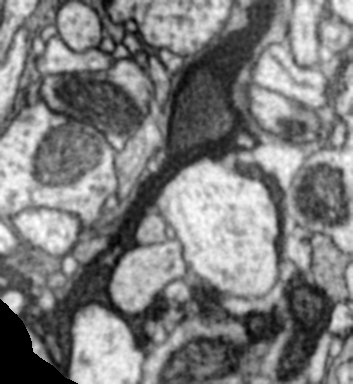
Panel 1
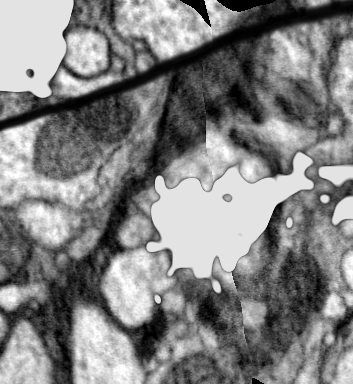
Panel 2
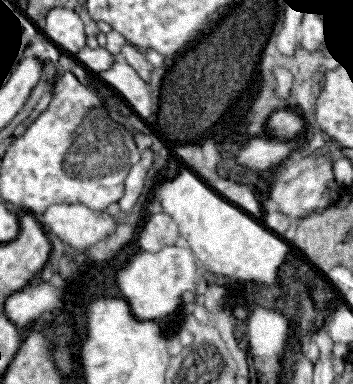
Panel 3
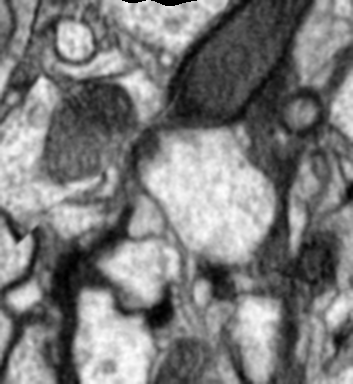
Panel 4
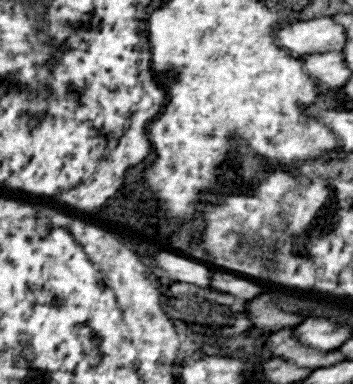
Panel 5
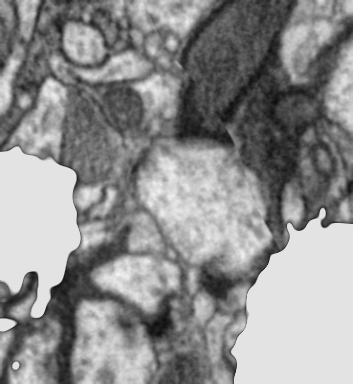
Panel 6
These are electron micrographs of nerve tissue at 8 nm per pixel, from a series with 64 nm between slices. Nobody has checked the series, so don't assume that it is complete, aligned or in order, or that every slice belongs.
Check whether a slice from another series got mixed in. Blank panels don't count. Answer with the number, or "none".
5

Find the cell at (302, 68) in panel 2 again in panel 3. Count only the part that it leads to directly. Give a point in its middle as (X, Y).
(284, 78)

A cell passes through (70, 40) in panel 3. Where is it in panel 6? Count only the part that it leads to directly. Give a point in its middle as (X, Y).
(83, 46)

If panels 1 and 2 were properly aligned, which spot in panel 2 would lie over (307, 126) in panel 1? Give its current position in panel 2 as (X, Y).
(306, 111)

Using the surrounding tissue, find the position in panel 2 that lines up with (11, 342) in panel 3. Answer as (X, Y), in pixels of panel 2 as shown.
(3, 326)

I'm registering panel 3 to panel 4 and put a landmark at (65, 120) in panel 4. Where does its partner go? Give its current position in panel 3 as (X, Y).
(95, 116)

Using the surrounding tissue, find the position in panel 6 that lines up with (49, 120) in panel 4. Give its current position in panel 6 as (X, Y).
(63, 125)

